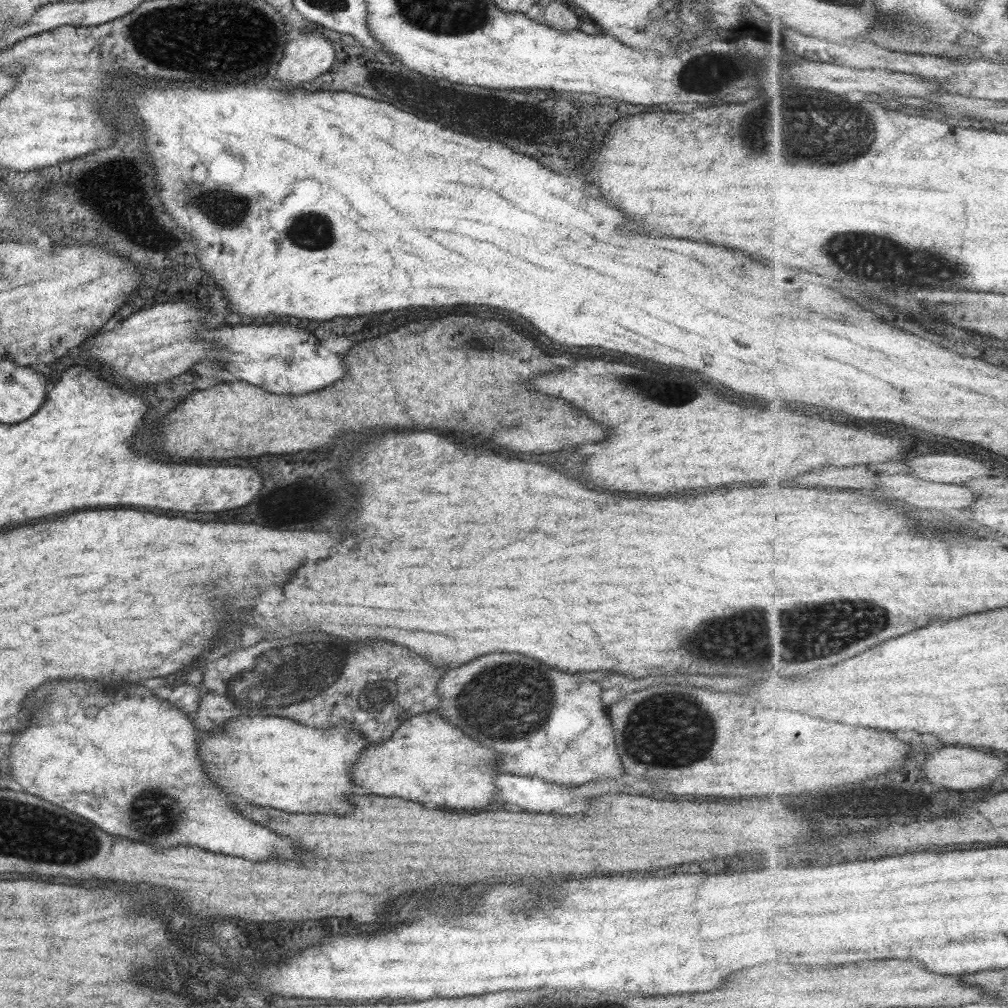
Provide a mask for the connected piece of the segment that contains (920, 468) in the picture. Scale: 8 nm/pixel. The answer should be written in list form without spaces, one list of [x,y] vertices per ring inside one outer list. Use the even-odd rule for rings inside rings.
[[[927,454],[907,456],[900,460],[910,468],[908,473],[931,482],[963,484],[981,477],[995,476],[985,460],[973,460],[967,456],[953,454]]]

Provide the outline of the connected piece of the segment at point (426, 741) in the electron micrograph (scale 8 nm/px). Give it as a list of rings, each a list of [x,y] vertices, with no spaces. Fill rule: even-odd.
[[[434,710],[404,720],[384,743],[363,747],[352,762],[350,779],[353,785],[365,788],[368,794],[380,797],[397,797],[424,806],[450,809],[485,809],[496,796],[492,778],[500,758],[492,748],[485,748],[465,736],[456,726],[449,724]]]

